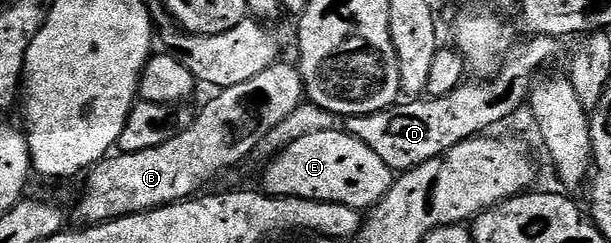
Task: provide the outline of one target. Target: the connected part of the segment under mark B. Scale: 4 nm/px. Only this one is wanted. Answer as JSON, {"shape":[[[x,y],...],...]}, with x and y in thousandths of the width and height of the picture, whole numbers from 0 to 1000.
{"shape":[[[466,247],[440,272],[426,313],[412,313],[412,329],[399,329],[399,346],[372,354],[358,366],[357,387],[331,457],[318,469],[318,502],[295,560],[275,576],[275,593],[262,593],[255,609],[242,609],[236,626],[214,634],[188,630],[160,671],[146,704],[147,737],[141,749],[141,786],[128,831],[128,881],[136,918],[159,922],[182,914],[187,897],[200,897],[206,881],[229,881],[236,864],[255,864],[260,848],[278,848],[285,831],[303,831],[322,802],[336,749],[349,741],[355,716],[381,691],[411,630],[421,621],[432,560],[445,543],[498,416],[494,317],[486,267],[475,272]]]}

